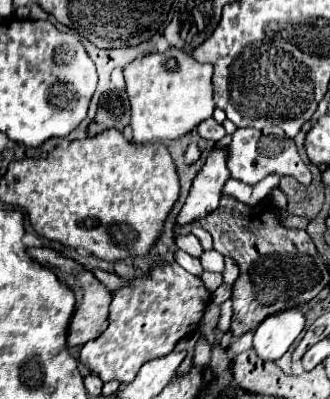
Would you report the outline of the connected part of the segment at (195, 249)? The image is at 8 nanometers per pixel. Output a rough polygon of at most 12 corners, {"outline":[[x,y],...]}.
{"outline":[[194,234],[176,236],[180,250],[200,258],[202,246]]}

